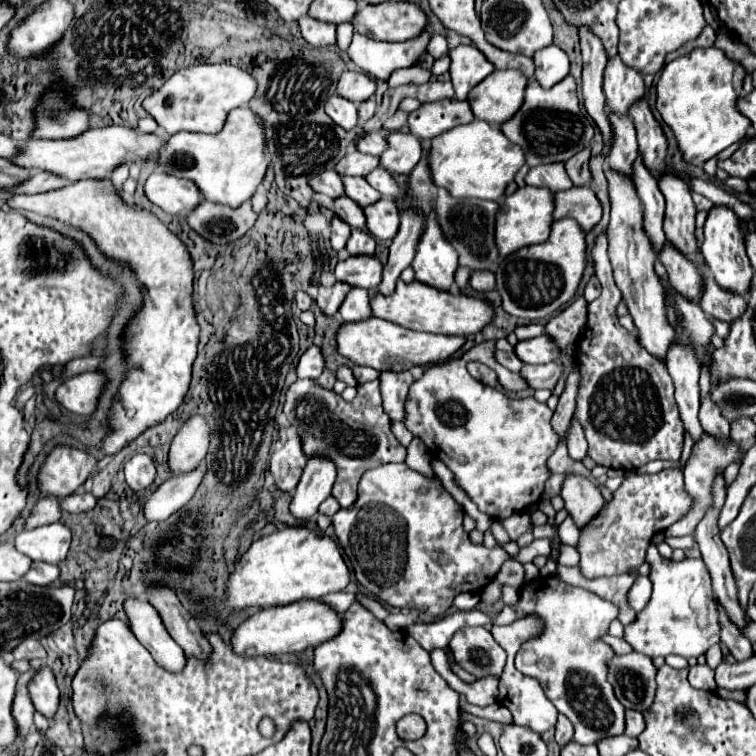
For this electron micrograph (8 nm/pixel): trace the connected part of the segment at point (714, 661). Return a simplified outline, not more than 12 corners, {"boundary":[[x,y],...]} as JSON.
{"boundary":[[719,644],[713,645],[707,653],[707,665],[711,669],[722,662]]}

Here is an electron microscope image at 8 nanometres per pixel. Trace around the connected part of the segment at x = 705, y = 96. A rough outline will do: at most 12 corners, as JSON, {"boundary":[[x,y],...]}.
{"boundary":[[715,47],[665,65],[657,111],[687,163],[747,135],[743,65]]}

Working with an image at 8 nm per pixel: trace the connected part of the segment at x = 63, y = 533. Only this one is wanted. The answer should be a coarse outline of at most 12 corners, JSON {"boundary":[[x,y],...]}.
{"boundary":[[63,523],[21,531],[23,555],[57,565],[65,559],[71,531]]}

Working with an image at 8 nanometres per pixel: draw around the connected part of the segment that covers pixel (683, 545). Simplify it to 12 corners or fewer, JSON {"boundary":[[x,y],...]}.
{"boundary":[[693,535],[665,538],[673,549],[687,550],[694,546]]}

